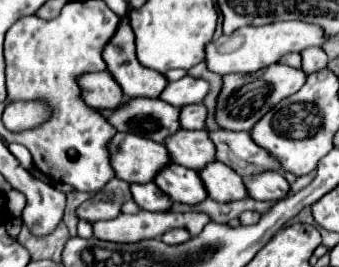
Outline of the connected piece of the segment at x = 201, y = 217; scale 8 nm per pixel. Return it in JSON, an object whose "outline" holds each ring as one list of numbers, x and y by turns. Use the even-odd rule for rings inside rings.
{"outline":[[139,211,135,215,117,215,111,221,97,221,93,225,93,237,111,243,139,243,143,239,157,239,165,231,183,227,191,237,199,235,201,229,211,221,205,213,149,213]]}

